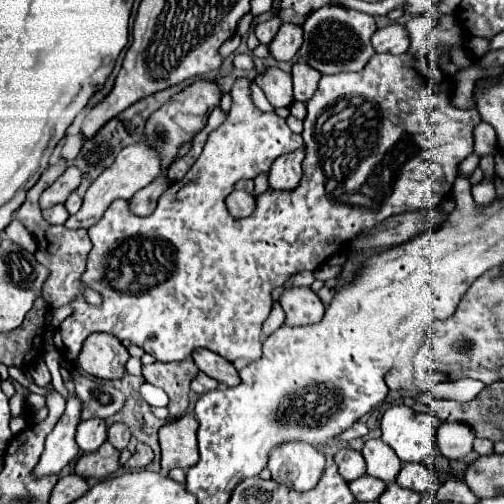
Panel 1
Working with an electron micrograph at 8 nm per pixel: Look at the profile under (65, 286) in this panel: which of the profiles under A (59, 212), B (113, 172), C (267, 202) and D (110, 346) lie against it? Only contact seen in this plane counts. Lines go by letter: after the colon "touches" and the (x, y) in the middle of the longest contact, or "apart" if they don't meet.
A: touches (48, 221)
B: touches (75, 229)
C: touches (81, 280)
D: apart

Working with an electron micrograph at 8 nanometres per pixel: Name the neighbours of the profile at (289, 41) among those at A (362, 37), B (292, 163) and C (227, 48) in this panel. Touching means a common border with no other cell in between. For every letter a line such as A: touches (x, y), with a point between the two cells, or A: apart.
A: touches (303, 39)
B: apart
C: apart

